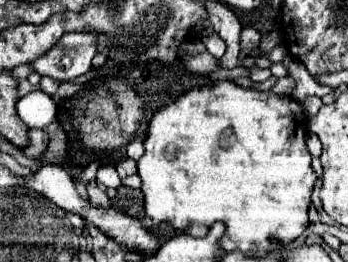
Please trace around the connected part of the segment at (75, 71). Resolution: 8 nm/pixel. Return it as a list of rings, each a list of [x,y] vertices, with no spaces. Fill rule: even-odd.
[[[65,33],[47,53],[37,57],[31,67],[39,75],[53,77],[57,81],[69,81],[89,71],[95,55],[99,33]]]

